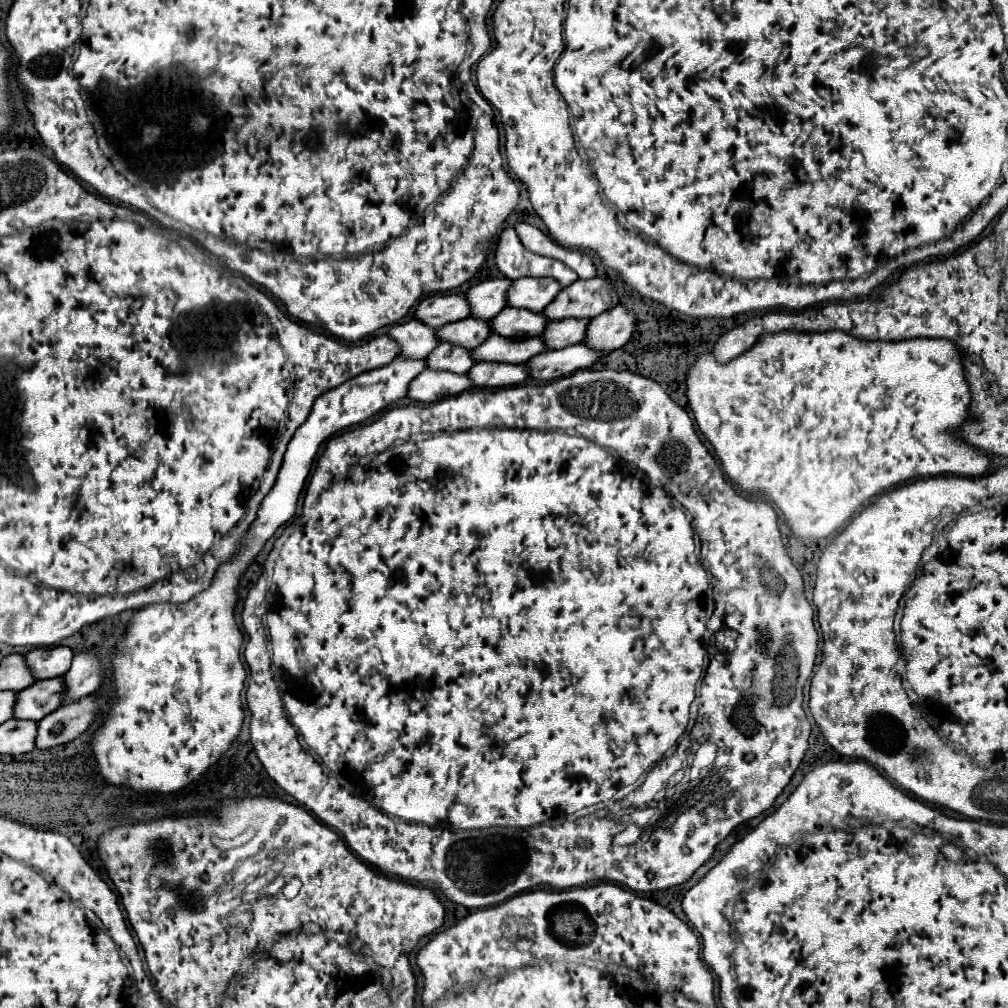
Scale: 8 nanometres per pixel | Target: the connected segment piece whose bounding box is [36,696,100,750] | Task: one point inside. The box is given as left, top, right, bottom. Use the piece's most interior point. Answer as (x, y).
(65, 724)

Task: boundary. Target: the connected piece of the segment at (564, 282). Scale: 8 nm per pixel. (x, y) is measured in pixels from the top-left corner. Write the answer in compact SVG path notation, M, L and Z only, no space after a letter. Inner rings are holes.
M506 228L500 234L496 252L494 252L494 262L496 262L496 268L508 280L518 280L524 276L554 278L562 288L566 288L578 280L578 276L562 262L558 262L554 258L538 256L538 254L526 250L514 228Z

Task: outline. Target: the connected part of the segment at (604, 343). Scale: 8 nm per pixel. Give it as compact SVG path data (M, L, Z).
M614 306L588 322L584 344L590 344L590 348L608 354L616 348L622 348L630 340L634 328L634 316L624 306Z

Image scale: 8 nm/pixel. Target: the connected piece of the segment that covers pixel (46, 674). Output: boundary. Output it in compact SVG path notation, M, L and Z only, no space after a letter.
M54 646L54 648L36 648L24 654L24 660L36 680L48 680L58 678L62 672L70 670L72 664L72 650L66 646Z

